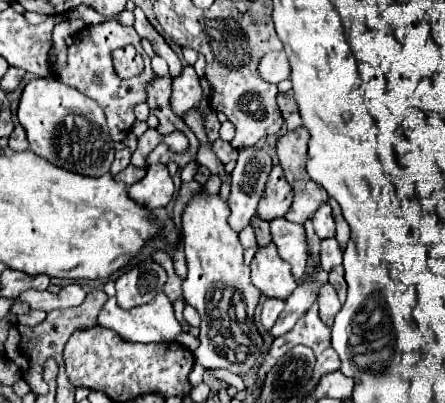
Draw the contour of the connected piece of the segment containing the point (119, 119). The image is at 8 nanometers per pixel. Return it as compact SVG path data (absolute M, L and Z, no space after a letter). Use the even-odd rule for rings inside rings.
M110 17L110 21L106 21L102 25L86 27L74 35L74 43L68 45L68 65L66 65L66 69L60 69L56 73L56 77L62 83L78 89L80 93L84 93L90 99L94 99L96 103L100 103L100 107L108 115L110 137L114 141L124 141L134 125L132 109L134 109L134 105L144 101L144 87L148 85L148 79L154 79L154 71L150 67L150 57L144 53L144 49L140 45L140 37L134 31L134 27L124 27L118 21L114 21L114 17ZM122 45L134 45L142 53L146 67L140 75L130 77L130 79L121 79L117 76L112 67L112 51Z

